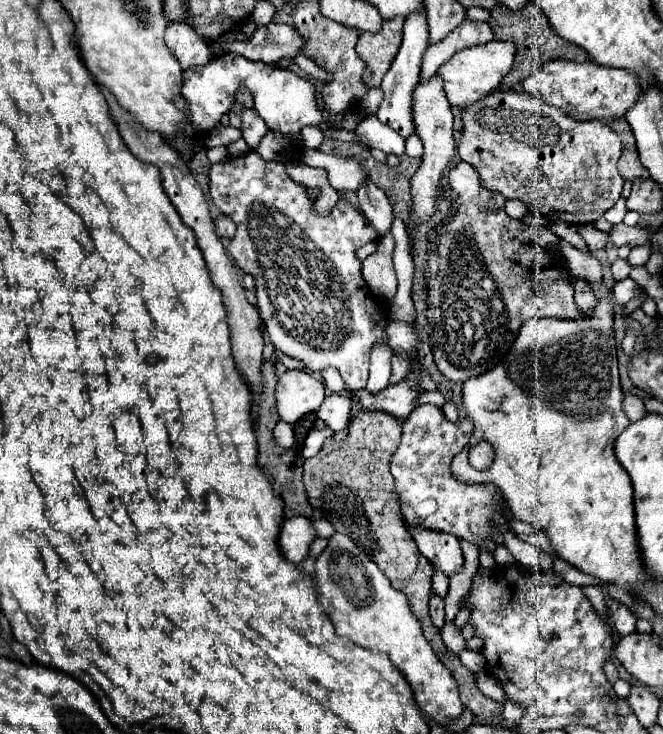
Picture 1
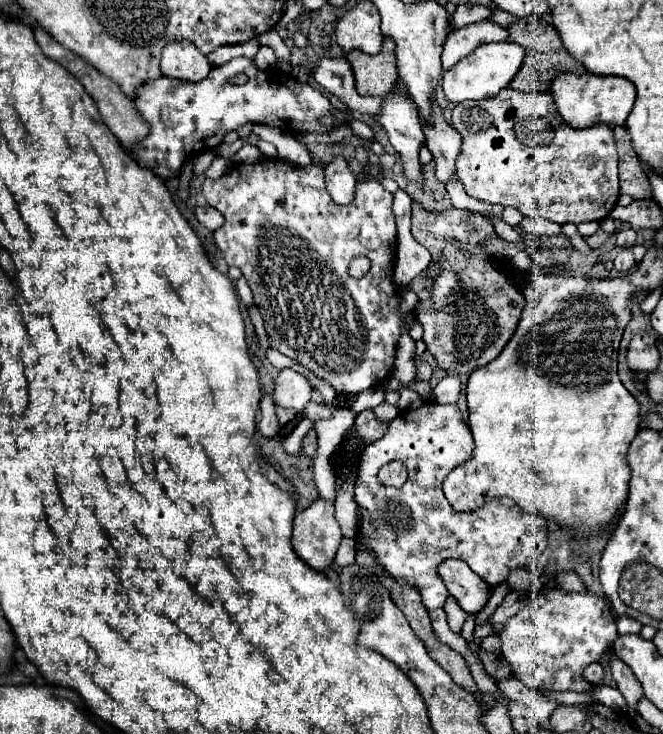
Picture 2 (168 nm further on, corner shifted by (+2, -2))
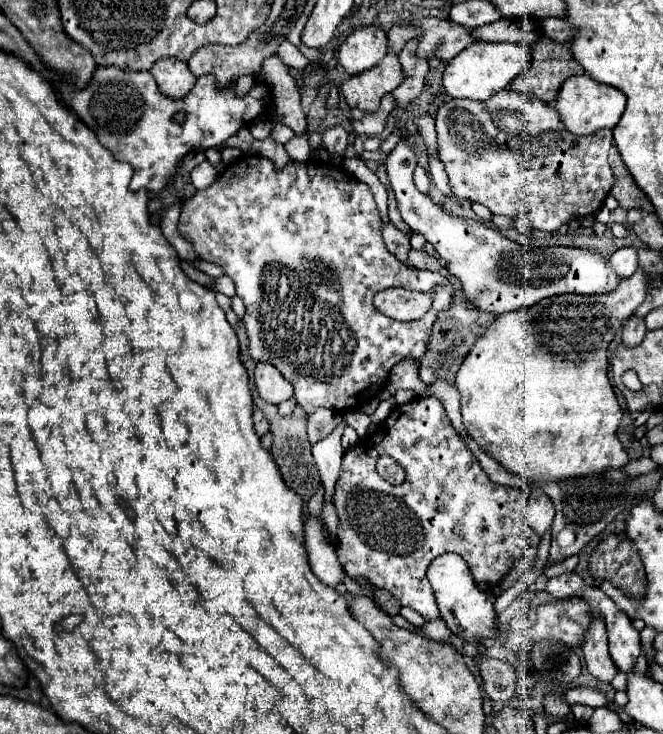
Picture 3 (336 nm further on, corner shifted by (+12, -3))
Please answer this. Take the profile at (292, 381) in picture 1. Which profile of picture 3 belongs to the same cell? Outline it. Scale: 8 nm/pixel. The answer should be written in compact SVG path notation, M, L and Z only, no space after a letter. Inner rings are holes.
M256 362L254 382L260 398L270 404L280 404L294 394L290 382L268 362Z

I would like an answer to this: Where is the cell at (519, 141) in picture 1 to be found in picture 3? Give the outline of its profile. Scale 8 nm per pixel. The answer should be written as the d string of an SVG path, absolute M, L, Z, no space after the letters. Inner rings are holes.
M500 90L498 94L494 94L492 98L488 98L486 102L476 102L476 100L448 100L438 108L436 114L436 134L438 134L438 152L440 152L440 160L446 166L446 174L450 180L450 188L458 198L466 198L470 202L480 202L484 206L490 208L492 214L504 214L508 218L516 218L516 214L520 210L526 210L530 214L532 226L536 230L546 230L546 232L554 232L560 228L560 224L570 222L570 220L578 220L584 216L592 216L600 210L600 206L604 204L604 198L608 196L612 184L614 184L614 176L612 170L608 166L608 150L612 146L612 130L598 130L594 134L588 136L574 136L572 132L566 130L566 126L560 120L560 114L554 106L540 102L538 98L524 94L524 92L514 92L514 90Z

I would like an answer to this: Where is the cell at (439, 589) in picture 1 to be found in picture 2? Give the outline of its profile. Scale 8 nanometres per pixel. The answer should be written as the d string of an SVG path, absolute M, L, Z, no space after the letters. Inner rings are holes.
M448 595L446 603L444 603L444 611L446 611L448 625L450 625L452 633L460 633L460 629L464 625L464 619L466 619L466 613L462 613L462 609L458 609L458 603L454 601L454 597Z

